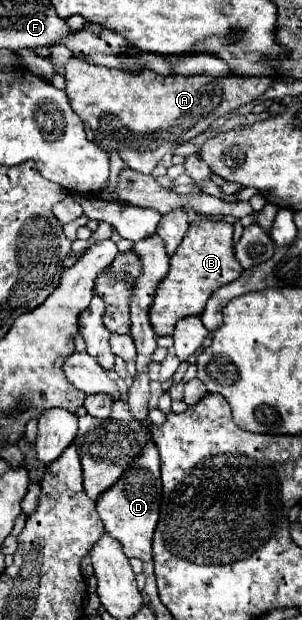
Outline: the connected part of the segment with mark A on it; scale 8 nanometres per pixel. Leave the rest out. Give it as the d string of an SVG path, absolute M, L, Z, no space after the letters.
M71 58L65 64L65 92L69 102L73 102L73 112L83 120L87 138L107 152L117 152L123 162L137 172L151 174L157 162L165 152L173 150L179 144L191 142L195 136L205 132L213 120L225 116L233 108L239 108L259 94L263 94L273 84L271 78L211 78L211 76L161 76L153 70L143 70L141 74L129 74L117 68L105 68L87 64L85 60Z

